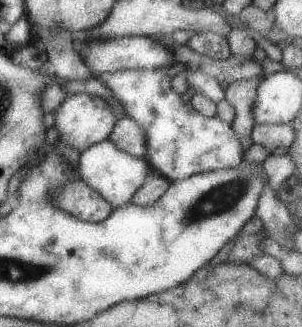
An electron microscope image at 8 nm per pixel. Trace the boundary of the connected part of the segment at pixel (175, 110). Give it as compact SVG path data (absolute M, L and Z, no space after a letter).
M169 65L157 69L131 71L123 69L97 75L97 79L119 101L125 116L133 119L145 135L146 162L169 182L176 182L203 171L231 169L242 161L243 147L231 125L216 115L203 117L190 103L173 91L171 78L175 70Z

